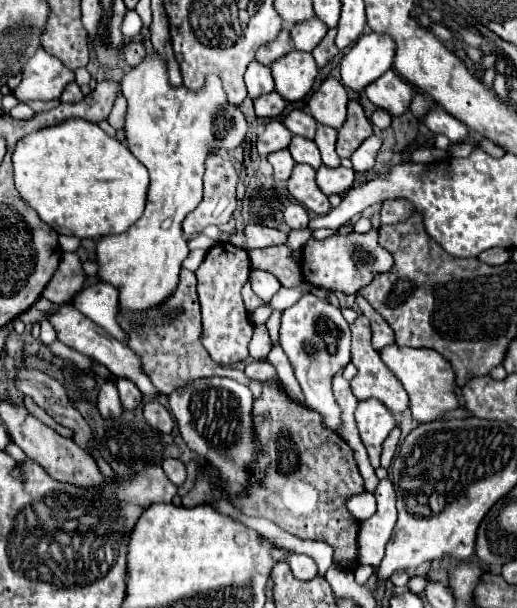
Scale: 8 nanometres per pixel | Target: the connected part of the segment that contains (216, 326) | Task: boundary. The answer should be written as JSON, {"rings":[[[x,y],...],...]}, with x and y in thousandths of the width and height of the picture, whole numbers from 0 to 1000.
{"rings":[[[422,398],[402,411],[402,421],[379,444],[383,457],[383,490],[391,503],[391,569],[402,576],[406,589],[426,602],[445,602],[480,592],[480,563],[487,556],[491,536],[480,526],[480,513],[468,497],[468,470],[480,464],[484,428],[480,414],[445,401]]]}

